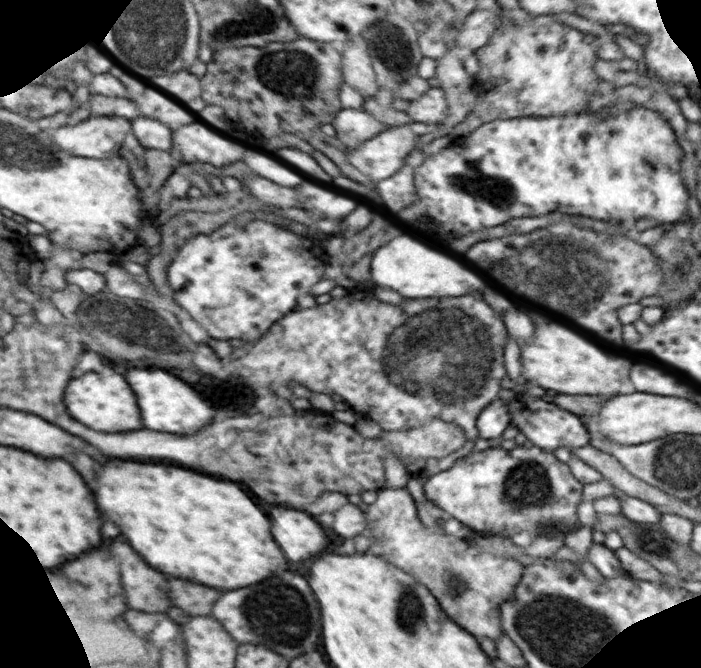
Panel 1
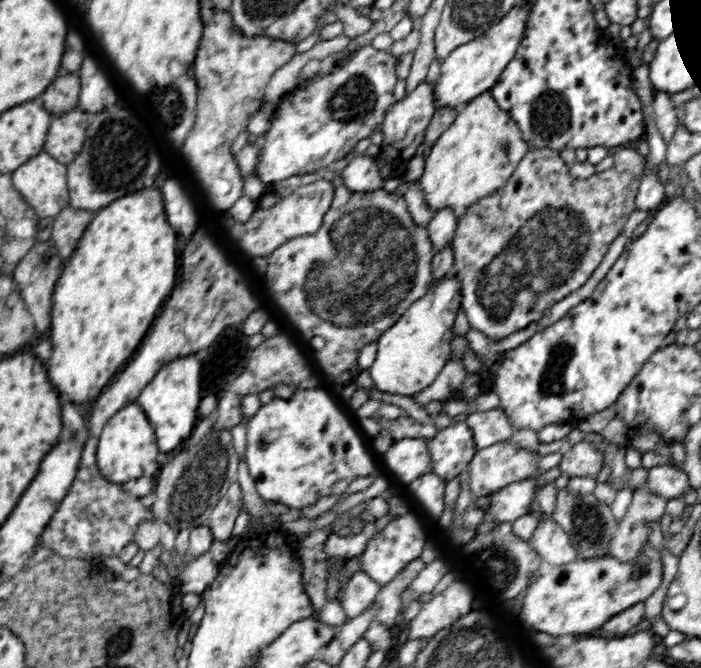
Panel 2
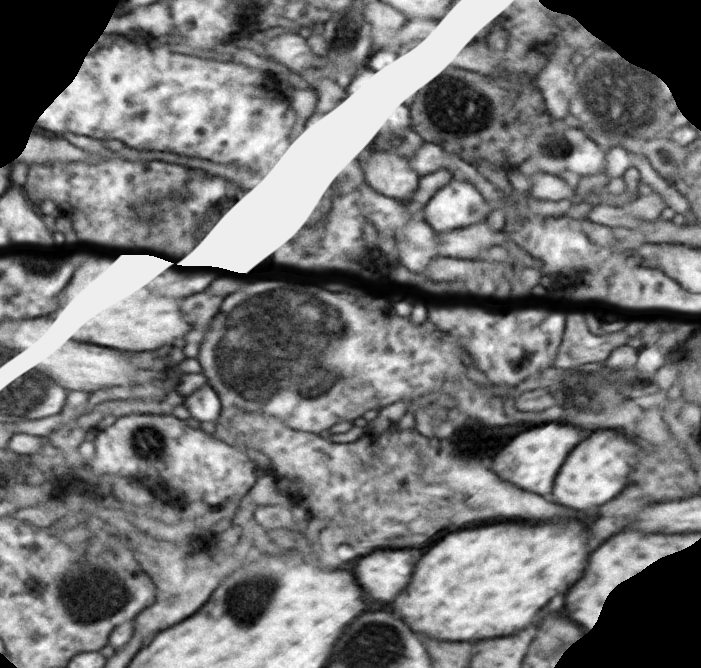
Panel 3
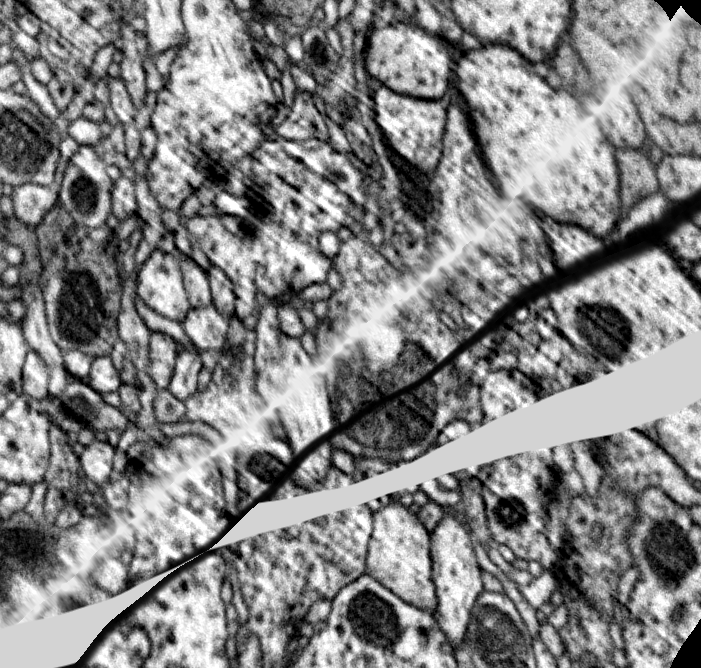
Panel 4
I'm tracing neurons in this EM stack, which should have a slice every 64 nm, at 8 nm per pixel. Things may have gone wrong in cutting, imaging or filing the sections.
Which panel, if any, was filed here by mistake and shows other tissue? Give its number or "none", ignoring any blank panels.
none

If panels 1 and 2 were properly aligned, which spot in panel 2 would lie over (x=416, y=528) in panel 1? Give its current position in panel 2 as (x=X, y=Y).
(x=226, y=155)

